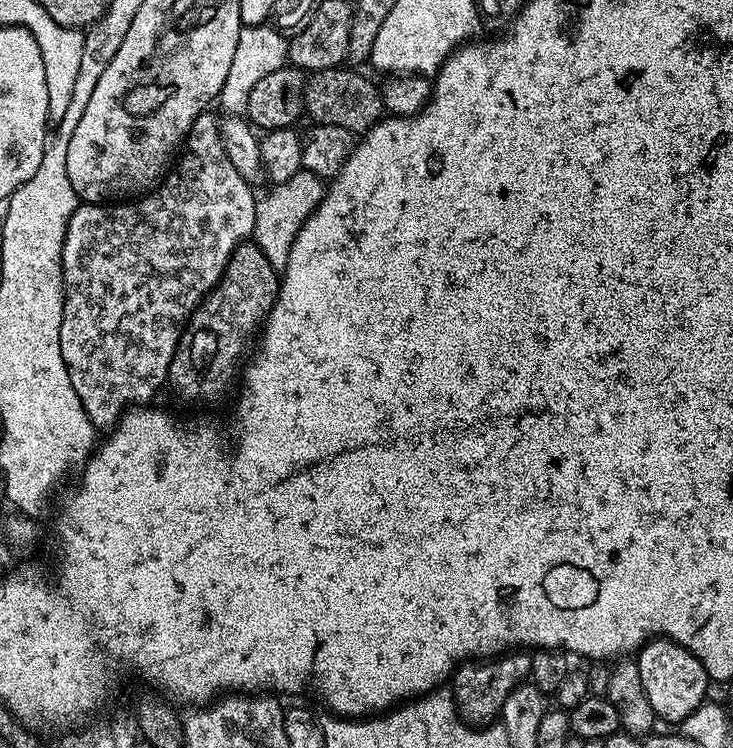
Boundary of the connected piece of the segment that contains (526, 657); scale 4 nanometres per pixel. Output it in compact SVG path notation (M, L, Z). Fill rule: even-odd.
M509 650L491 658L477 658L457 667L450 680L450 691L456 710L473 726L487 726L497 719L506 698L532 675L532 652Z

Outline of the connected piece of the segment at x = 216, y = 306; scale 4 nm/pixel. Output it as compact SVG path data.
M254 242L239 244L222 278L194 309L184 327L170 362L167 378L170 388L172 384L173 390L184 400L212 400L230 391L232 383L234 388L242 372L241 365L245 363L264 319L270 314L279 289L277 269L270 266L259 246Z

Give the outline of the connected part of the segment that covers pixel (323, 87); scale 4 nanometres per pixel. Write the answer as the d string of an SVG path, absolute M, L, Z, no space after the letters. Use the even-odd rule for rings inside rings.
M341 66L311 73L305 79L303 102L305 115L313 123L342 126L354 134L363 134L385 113L381 89L357 69Z

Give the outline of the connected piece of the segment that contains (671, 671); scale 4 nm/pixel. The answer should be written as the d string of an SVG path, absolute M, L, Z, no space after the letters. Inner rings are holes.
M649 640L639 649L636 665L642 674L642 687L646 690L646 698L650 698L650 706L654 706L654 714L661 721L669 720L672 726L679 726L684 719L689 718L708 696L706 694L710 681L702 662L672 640Z

